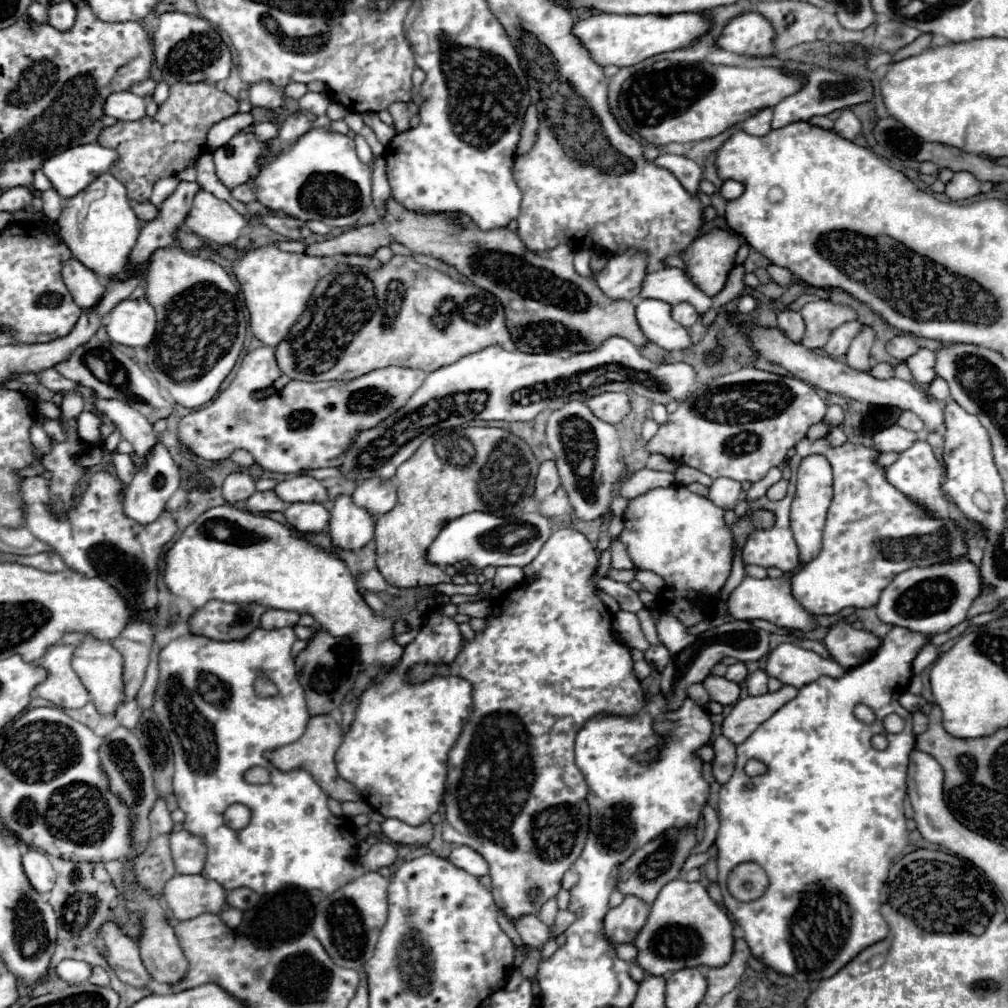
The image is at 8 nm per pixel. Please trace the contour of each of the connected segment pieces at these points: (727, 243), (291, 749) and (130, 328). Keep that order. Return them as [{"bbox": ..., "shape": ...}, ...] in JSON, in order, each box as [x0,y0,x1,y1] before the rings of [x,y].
[{"bbox":[682,229,740,297],"shape":[[[714,229],[694,239],[692,245],[682,253],[692,281],[708,297],[714,297],[724,289],[728,271],[734,267],[738,247],[740,241],[736,235],[722,229]]]},{"bbox":[266,715,362,801],"shape":[[[318,715],[308,721],[308,727],[298,741],[278,747],[274,751],[268,751],[266,759],[270,759],[270,763],[274,763],[274,767],[278,767],[280,771],[294,771],[294,769],[310,771],[310,775],[322,787],[322,791],[326,791],[336,801],[358,801],[362,799],[362,793],[352,783],[346,783],[346,779],[338,777],[338,771],[334,767],[334,755],[340,743],[342,743],[340,725],[330,715]]]},{"bbox":[106,297,156,347],"shape":[[[146,297],[124,299],[110,311],[106,319],[106,331],[114,343],[146,347],[156,331],[154,307],[150,307]]]}]

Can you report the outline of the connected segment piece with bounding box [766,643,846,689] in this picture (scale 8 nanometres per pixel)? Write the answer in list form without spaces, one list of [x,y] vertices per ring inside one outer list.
[[[782,643],[768,655],[766,673],[780,679],[784,685],[800,689],[822,675],[842,677],[846,671],[834,659],[824,659],[794,643]]]

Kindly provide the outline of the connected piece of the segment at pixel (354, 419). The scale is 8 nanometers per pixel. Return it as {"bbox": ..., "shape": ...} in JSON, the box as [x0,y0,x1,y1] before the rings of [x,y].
{"bbox":[178,347,426,473],"shape":[[[272,347],[250,351],[242,359],[228,389],[218,393],[204,409],[182,417],[178,425],[180,441],[196,455],[210,461],[226,459],[234,449],[246,449],[262,469],[274,473],[338,467],[342,453],[350,447],[354,437],[400,409],[426,379],[426,373],[418,369],[384,367],[346,383],[290,381],[282,391],[258,401],[262,403],[260,415],[260,407],[254,407],[256,401],[250,401],[250,395],[270,387],[280,375]]]}

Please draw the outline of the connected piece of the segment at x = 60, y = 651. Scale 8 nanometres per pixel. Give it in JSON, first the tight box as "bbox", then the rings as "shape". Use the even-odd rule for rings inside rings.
{"bbox":[36,645,90,709],"shape":[[[52,645],[46,651],[46,655],[40,659],[40,665],[48,671],[48,679],[36,687],[36,695],[52,701],[56,707],[62,707],[62,709],[80,709],[90,701],[90,693],[86,691],[78,675],[72,671],[72,665],[70,665],[72,651],[74,651],[74,645]]]}

